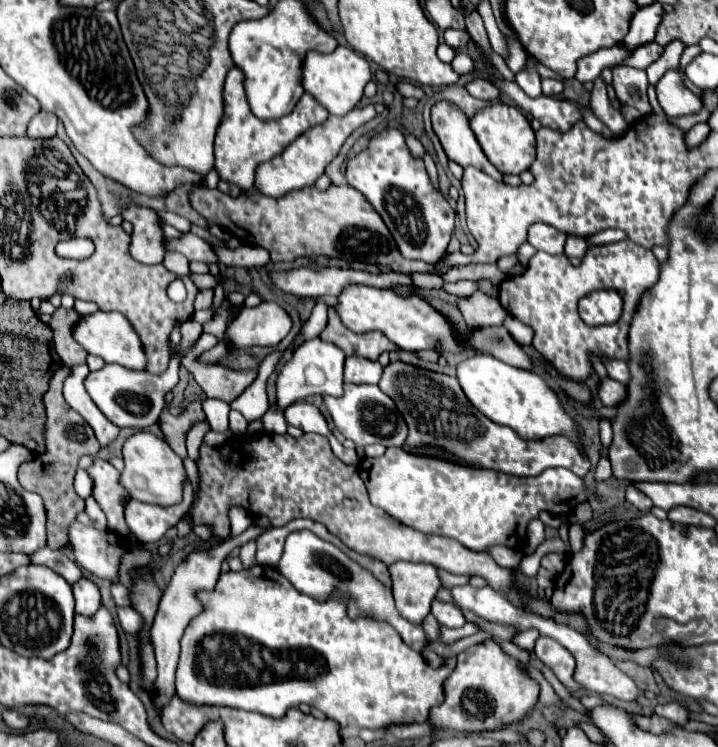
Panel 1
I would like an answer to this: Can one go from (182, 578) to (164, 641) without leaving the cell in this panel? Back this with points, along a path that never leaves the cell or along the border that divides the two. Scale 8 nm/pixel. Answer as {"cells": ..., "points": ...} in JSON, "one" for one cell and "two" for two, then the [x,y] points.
{"cells":"one","points":[[181,610]]}

